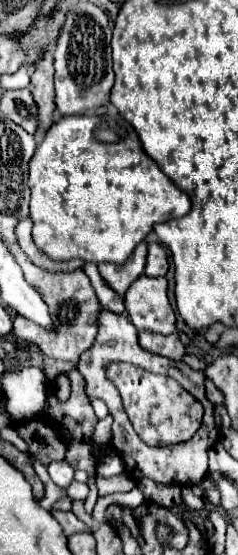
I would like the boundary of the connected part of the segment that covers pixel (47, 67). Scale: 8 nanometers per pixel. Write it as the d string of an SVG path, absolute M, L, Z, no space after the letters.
M43 54L35 62L35 72L31 74L31 84L29 90L37 102L39 108L39 128L41 132L51 126L51 116L55 110L55 92L53 92L53 54Z

